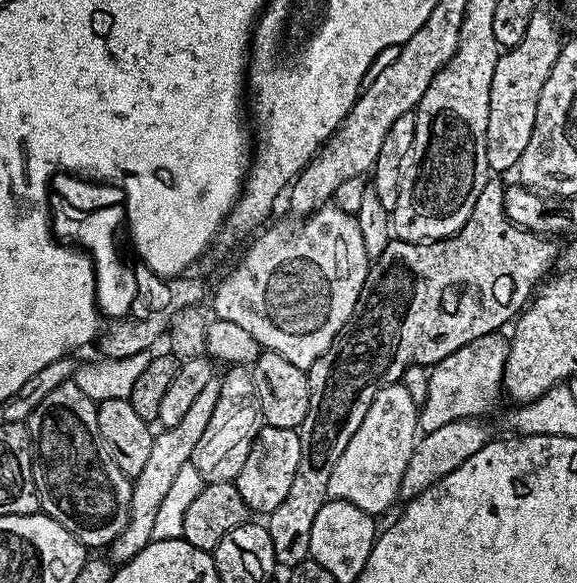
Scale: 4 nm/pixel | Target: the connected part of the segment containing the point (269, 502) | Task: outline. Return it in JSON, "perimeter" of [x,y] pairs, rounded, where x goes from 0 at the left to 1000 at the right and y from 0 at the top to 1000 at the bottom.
{"perimeter":[[[487,731],[451,732],[432,772],[432,786],[425,786],[418,813],[411,813],[404,825],[437,880],[468,882],[480,875],[480,868],[487,868],[487,861],[494,861],[494,847],[501,847],[501,834],[508,834],[508,813],[515,813],[515,792],[520,786],[522,751],[513,736]]]}

